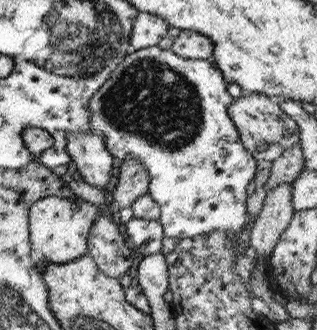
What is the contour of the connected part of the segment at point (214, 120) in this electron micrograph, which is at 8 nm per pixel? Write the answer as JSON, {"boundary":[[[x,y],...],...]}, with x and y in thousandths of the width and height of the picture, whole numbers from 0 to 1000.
{"boundary":[[[498,136],[464,139],[442,152],[401,161],[391,179],[379,185],[366,209],[353,215],[347,236],[322,258],[309,273],[284,294],[278,312],[281,379],[306,397],[315,397],[325,418],[334,455],[347,464],[353,479],[372,479],[388,488],[391,482],[435,482],[442,497],[461,512],[470,533],[470,561],[464,585],[486,603],[486,612],[502,624],[505,648],[495,667],[511,688],[514,715],[530,721],[587,721],[634,709],[656,709],[662,700],[707,700],[716,709],[722,727],[722,748],[735,752],[732,794],[738,794],[738,830],[757,842],[770,879],[785,885],[785,861],[798,845],[785,845],[789,830],[804,812],[804,794],[795,779],[792,761],[760,770],[751,742],[744,739],[744,721],[751,721],[751,703],[763,697],[785,664],[776,648],[773,606],[776,585],[773,570],[789,558],[801,533],[801,512],[808,509],[808,482],[789,473],[789,464],[767,445],[744,385],[726,364],[716,342],[716,327],[732,315],[732,294],[713,279],[716,252],[700,236],[697,218],[681,209],[681,200],[666,182],[599,182],[568,176],[555,170],[536,148],[511,152],[498,145]]]}

